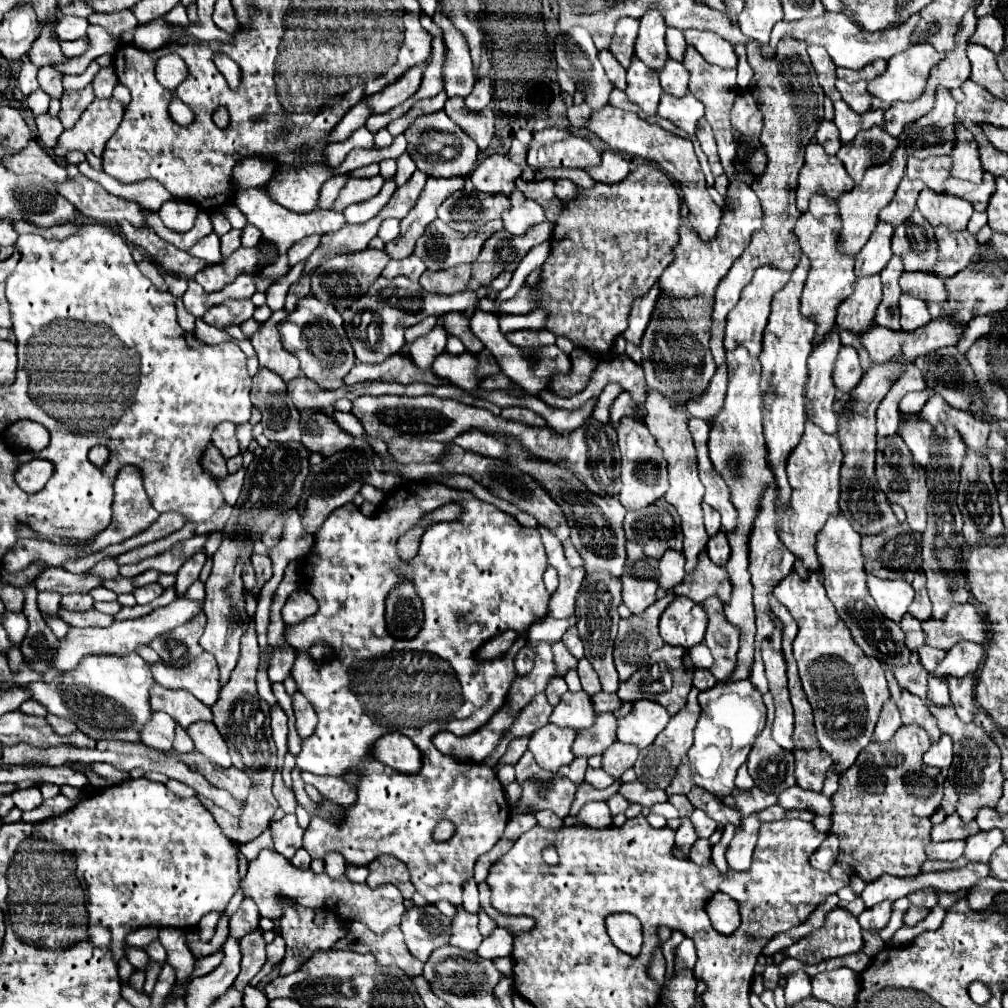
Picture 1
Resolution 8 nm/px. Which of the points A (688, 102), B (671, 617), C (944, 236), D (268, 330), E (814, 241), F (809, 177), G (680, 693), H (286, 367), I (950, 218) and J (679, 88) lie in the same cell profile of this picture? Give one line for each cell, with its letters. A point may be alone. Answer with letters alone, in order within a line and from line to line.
A
B
C
D H
E
F
G
I
J

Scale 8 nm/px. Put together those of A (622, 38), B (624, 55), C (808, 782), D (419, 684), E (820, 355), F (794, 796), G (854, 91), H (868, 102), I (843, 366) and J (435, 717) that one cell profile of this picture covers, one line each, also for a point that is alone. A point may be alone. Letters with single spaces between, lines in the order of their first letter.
A B
C
D J
E
F
G H
I

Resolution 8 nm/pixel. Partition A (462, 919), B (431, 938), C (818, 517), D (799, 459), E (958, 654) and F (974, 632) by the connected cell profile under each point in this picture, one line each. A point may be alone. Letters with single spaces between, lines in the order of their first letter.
A
B
C D
E
F

